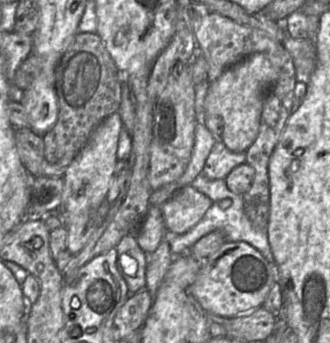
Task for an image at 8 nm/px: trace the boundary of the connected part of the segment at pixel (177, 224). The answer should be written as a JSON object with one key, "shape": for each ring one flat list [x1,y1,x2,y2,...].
{"shape":[[191,185,182,187,160,206,166,229,174,234,188,232,202,219,211,203]]}

